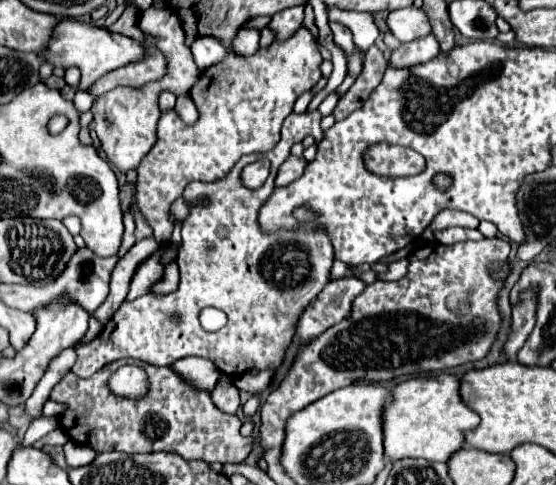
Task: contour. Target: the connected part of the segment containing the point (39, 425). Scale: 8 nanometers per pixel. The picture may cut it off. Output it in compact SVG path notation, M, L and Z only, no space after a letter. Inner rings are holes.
M38 418L30 424L30 428L26 430L24 434L24 440L22 440L22 446L32 446L36 444L42 436L46 436L50 430L56 430L58 424L54 424L54 418Z

